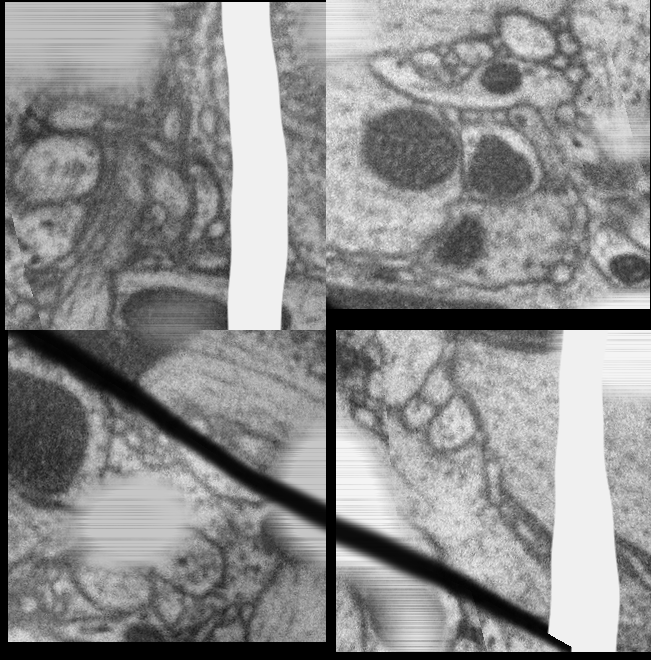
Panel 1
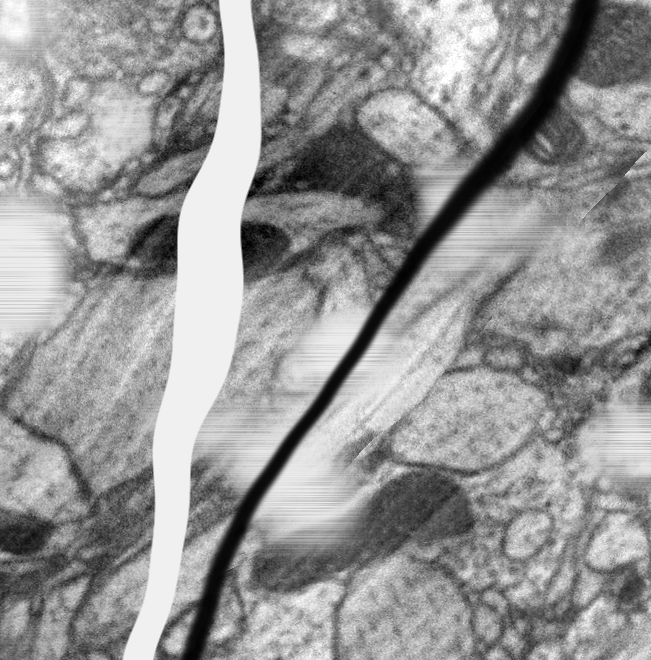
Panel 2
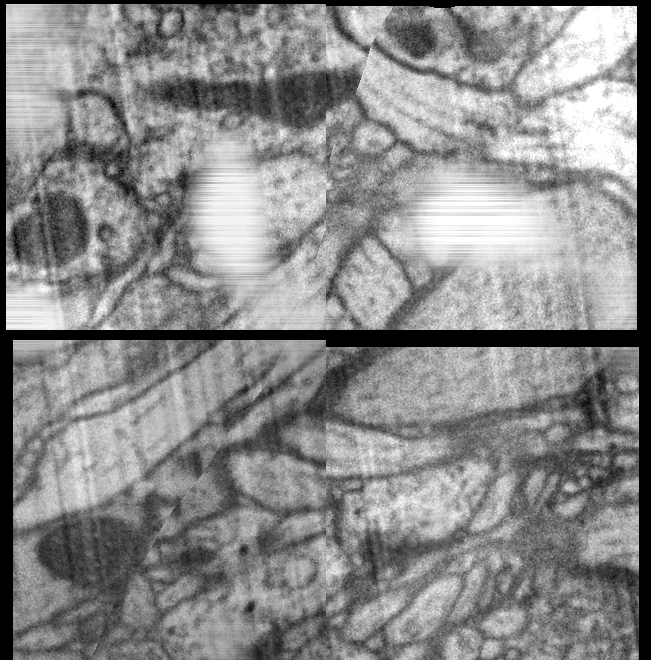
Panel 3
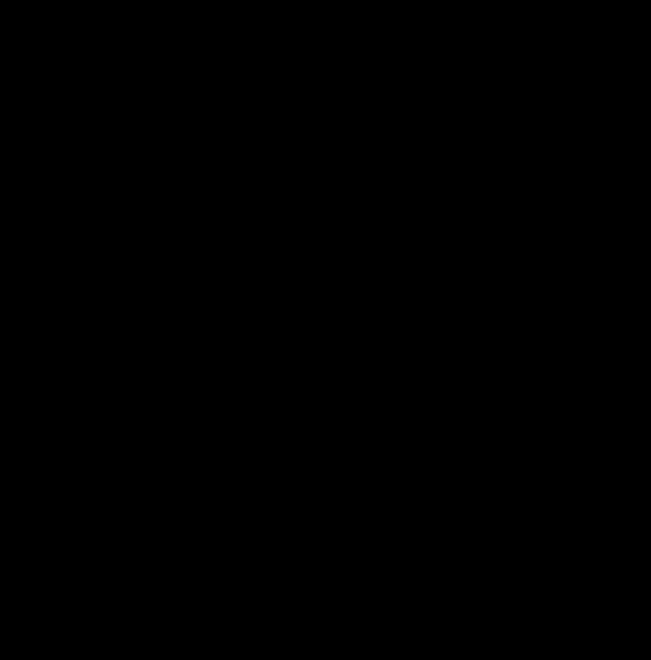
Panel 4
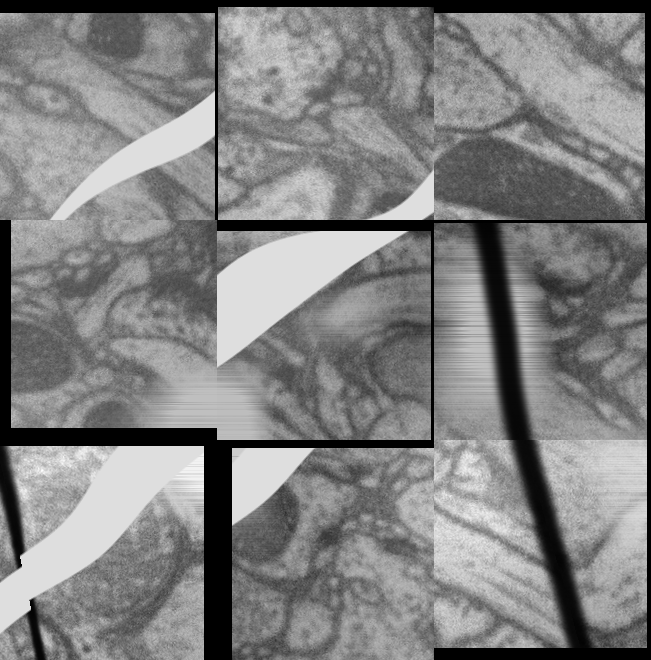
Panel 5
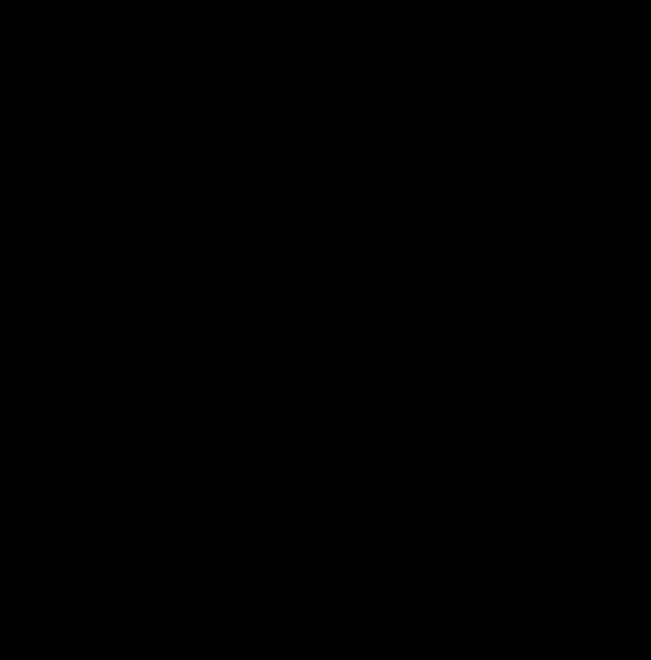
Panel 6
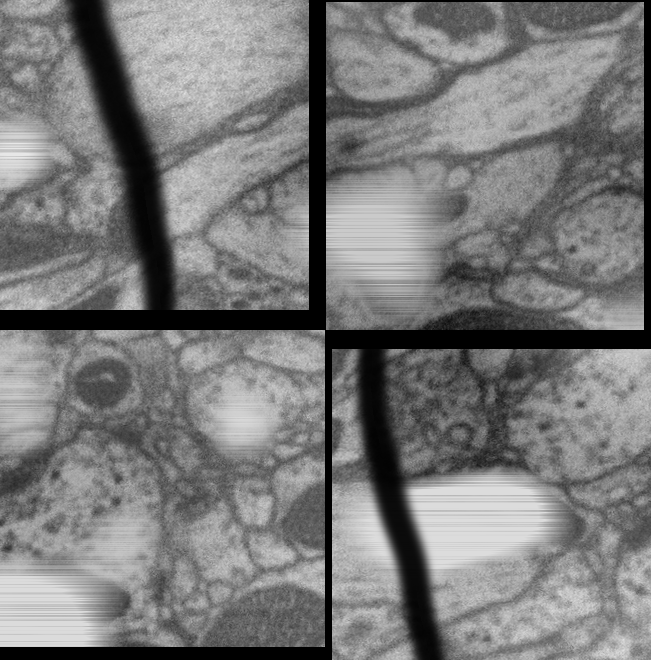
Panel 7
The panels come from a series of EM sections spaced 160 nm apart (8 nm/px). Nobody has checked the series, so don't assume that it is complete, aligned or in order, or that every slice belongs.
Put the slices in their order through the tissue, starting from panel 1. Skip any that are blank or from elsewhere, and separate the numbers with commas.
1, 2, 5, 3, 7

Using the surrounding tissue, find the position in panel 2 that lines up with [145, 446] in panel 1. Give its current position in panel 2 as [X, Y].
[576, 420]

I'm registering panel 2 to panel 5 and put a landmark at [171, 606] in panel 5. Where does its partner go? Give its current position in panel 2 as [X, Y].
[42, 77]

